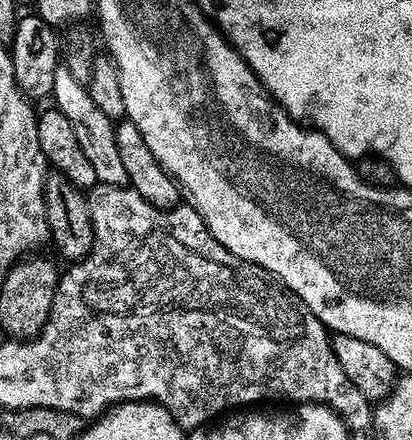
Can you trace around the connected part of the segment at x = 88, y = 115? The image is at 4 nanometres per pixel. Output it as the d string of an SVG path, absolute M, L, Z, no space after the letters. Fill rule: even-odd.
M64 65L57 68L53 76L53 88L51 89L54 109L60 110L73 124L73 132L77 136L77 144L81 144L81 152L85 152L85 157L89 164L93 164L93 172L96 179L104 186L128 185L125 176L125 167L121 165L121 155L117 152L117 140L115 139L116 123L97 104L93 104L93 96L89 96L86 85L73 80L72 73Z

